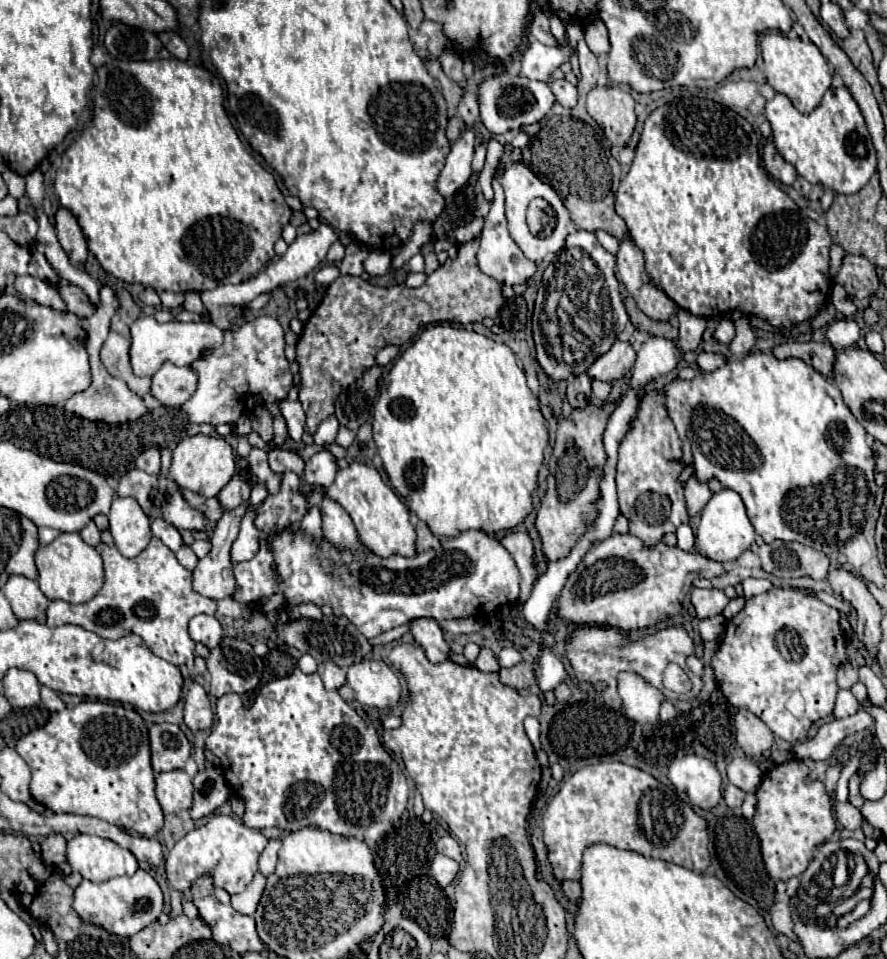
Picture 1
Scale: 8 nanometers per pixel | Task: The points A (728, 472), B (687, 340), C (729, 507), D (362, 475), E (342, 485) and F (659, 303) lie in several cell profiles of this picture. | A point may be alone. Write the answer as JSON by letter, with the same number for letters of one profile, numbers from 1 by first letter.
{"A":1,"B":2,"C":3,"D":4,"E":4,"F":5}

